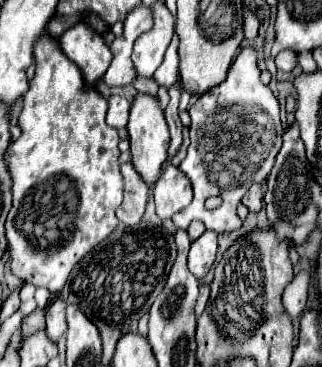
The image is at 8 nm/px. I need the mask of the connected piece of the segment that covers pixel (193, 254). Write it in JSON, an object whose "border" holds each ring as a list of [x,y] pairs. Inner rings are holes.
{"border":[[[204,231],[190,247],[190,255],[188,255],[190,271],[198,277],[204,277],[216,259],[216,251],[218,251],[218,233]]]}

